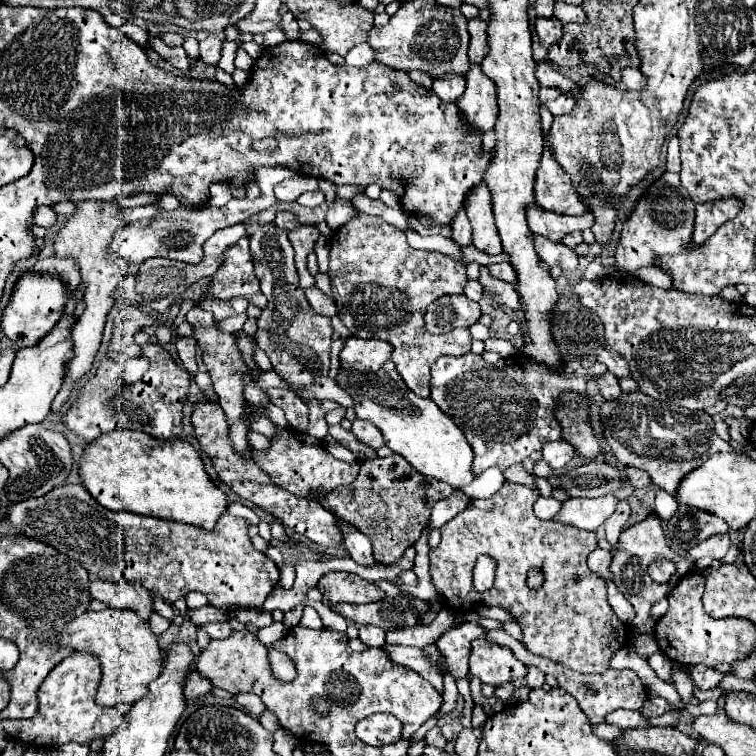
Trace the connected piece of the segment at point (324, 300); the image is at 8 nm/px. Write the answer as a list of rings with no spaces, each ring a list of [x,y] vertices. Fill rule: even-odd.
[[[317,287],[305,289],[305,297],[307,297],[307,301],[309,301],[309,305],[311,305],[311,309],[313,309],[315,313],[319,313],[319,315],[327,315],[327,317],[337,315],[337,307],[335,307],[335,303],[333,303],[329,297],[325,297]]]

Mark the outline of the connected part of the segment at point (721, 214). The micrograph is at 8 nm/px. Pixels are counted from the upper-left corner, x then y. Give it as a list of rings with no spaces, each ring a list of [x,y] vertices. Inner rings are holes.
[[[723,197],[713,203],[699,203],[695,209],[695,227],[691,241],[695,245],[701,245],[711,237],[725,221],[731,221],[739,211],[743,203],[739,197]]]

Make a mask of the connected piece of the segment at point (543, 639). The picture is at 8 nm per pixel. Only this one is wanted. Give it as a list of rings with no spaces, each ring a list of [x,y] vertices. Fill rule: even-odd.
[[[505,481],[493,497],[473,499],[465,511],[461,511],[455,519],[441,527],[441,543],[435,549],[429,549],[431,583],[435,585],[437,593],[443,597],[443,603],[449,609],[469,611],[473,609],[473,605],[497,605],[511,611],[523,629],[523,645],[531,653],[547,657],[581,673],[603,673],[605,669],[609,669],[609,659],[613,651],[625,645],[627,627],[619,621],[619,617],[607,603],[607,583],[587,567],[587,555],[597,549],[597,537],[593,531],[571,529],[571,525],[559,525],[555,521],[537,519],[533,513],[533,503],[537,501],[537,497],[537,489]],[[481,553],[487,553],[497,561],[497,571],[493,587],[483,593],[477,593],[473,589],[473,567],[477,555]],[[531,567],[541,567],[545,573],[545,583],[537,591],[529,589],[525,581],[527,571]],[[575,575],[581,577],[579,583],[573,581]]]

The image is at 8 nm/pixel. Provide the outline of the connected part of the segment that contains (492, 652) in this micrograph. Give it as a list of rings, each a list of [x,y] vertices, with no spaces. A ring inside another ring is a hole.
[[[475,639],[469,657],[469,675],[479,677],[481,683],[499,687],[503,683],[521,681],[527,675],[527,669],[515,659],[509,647],[487,639]]]

